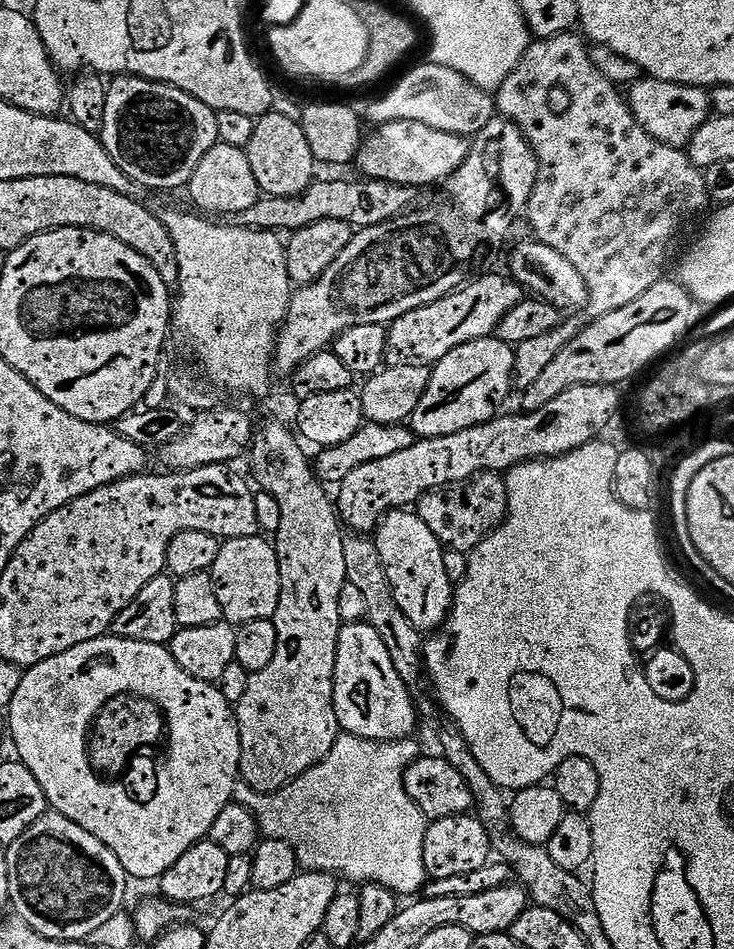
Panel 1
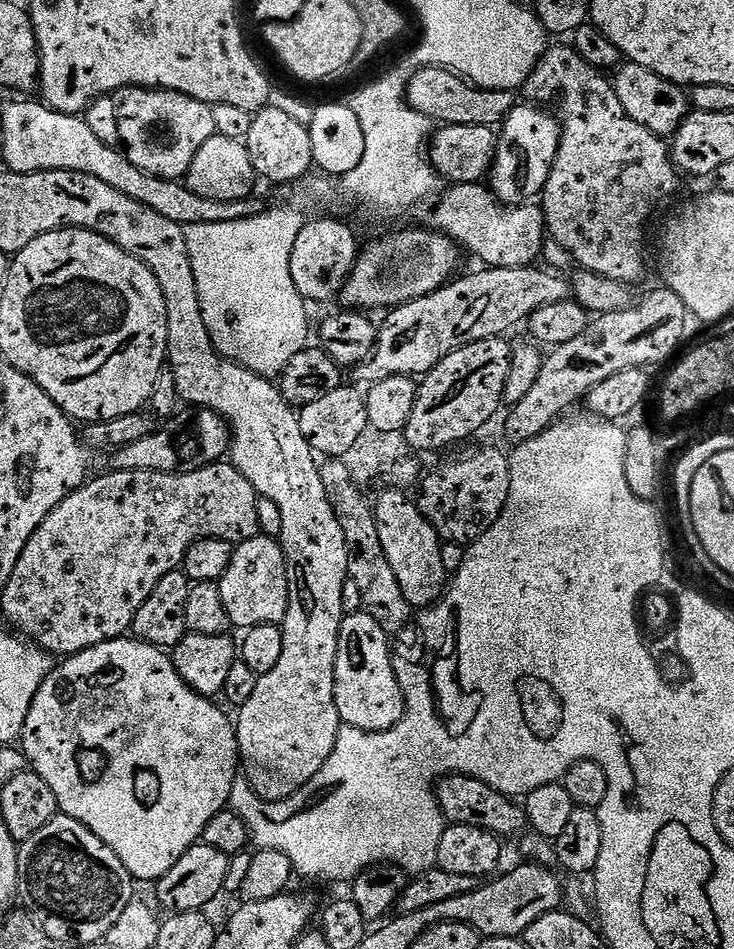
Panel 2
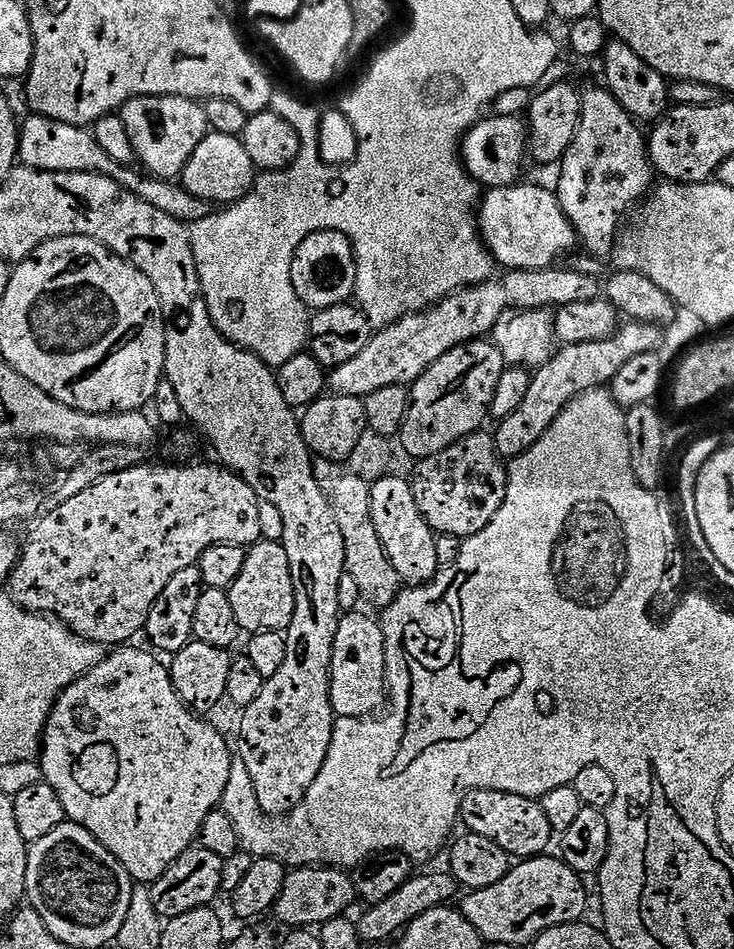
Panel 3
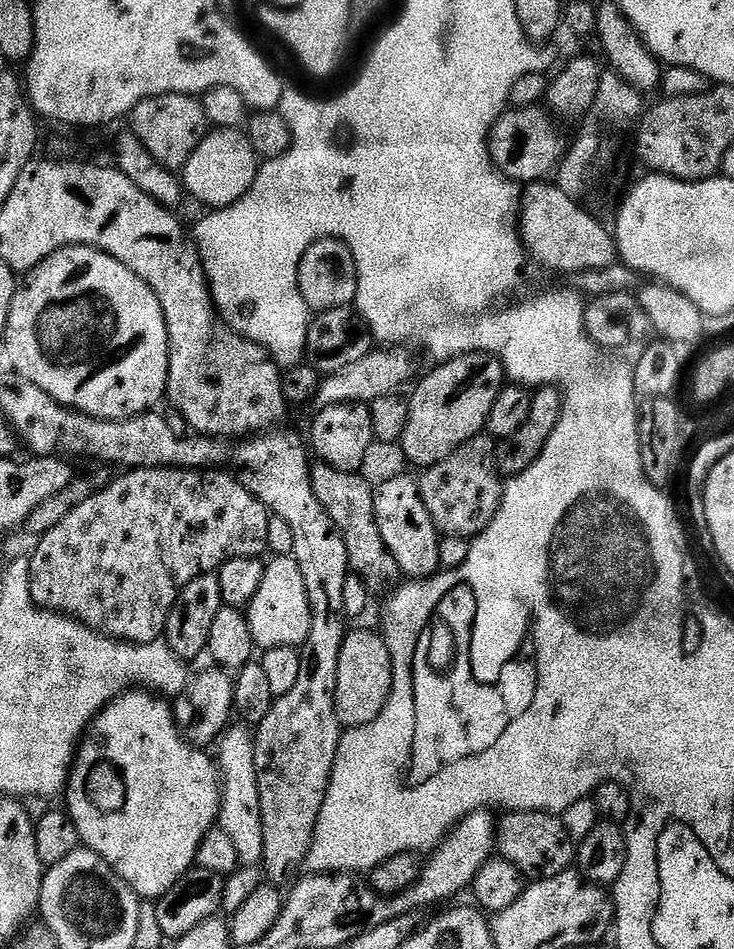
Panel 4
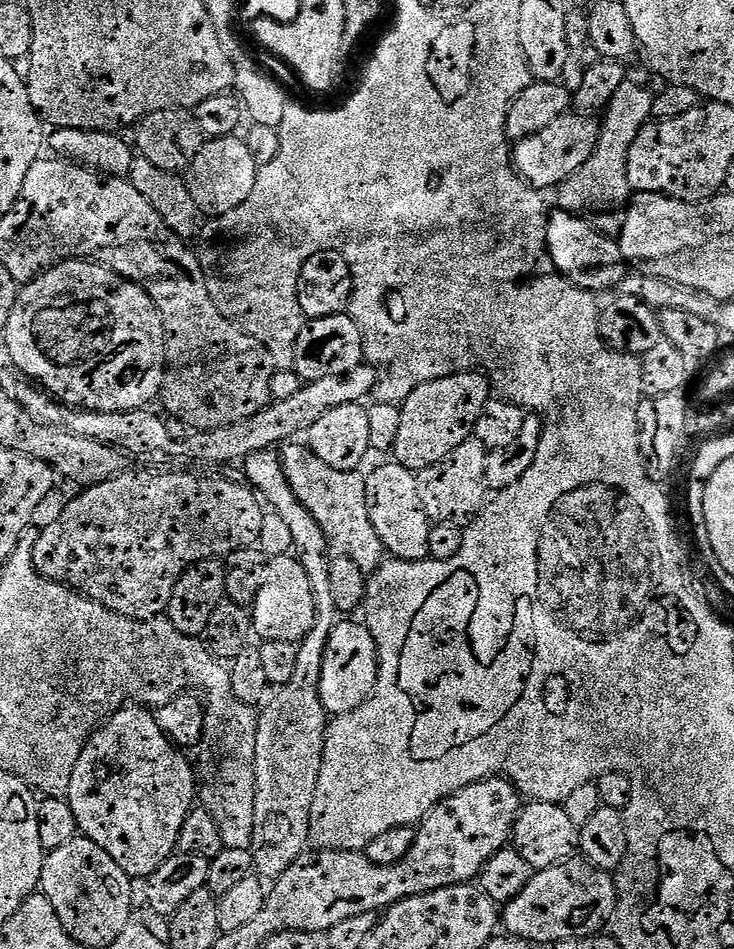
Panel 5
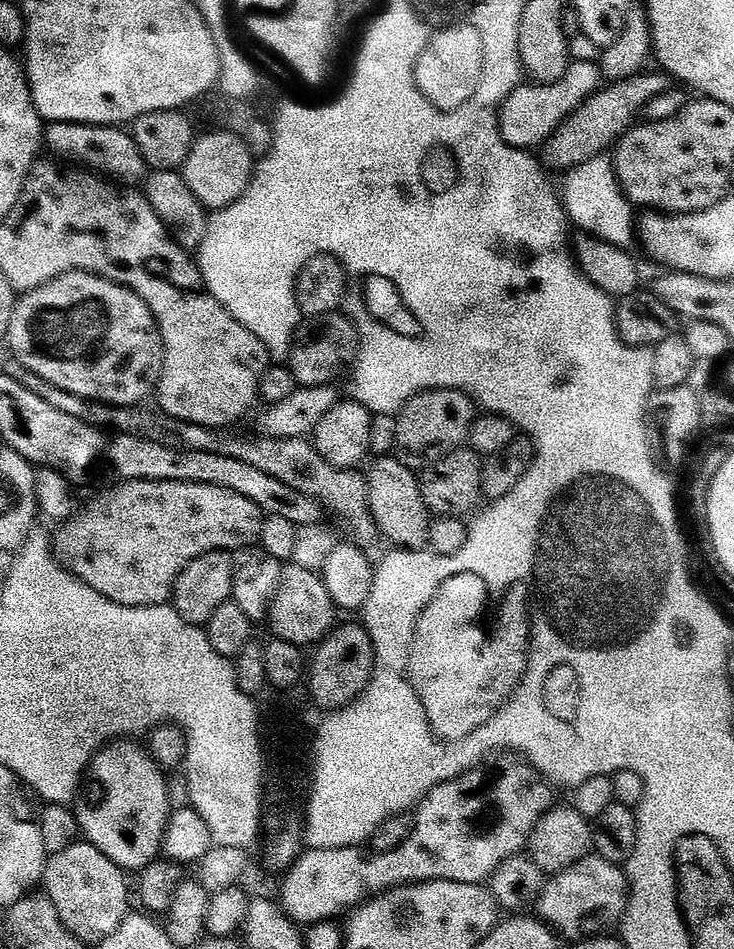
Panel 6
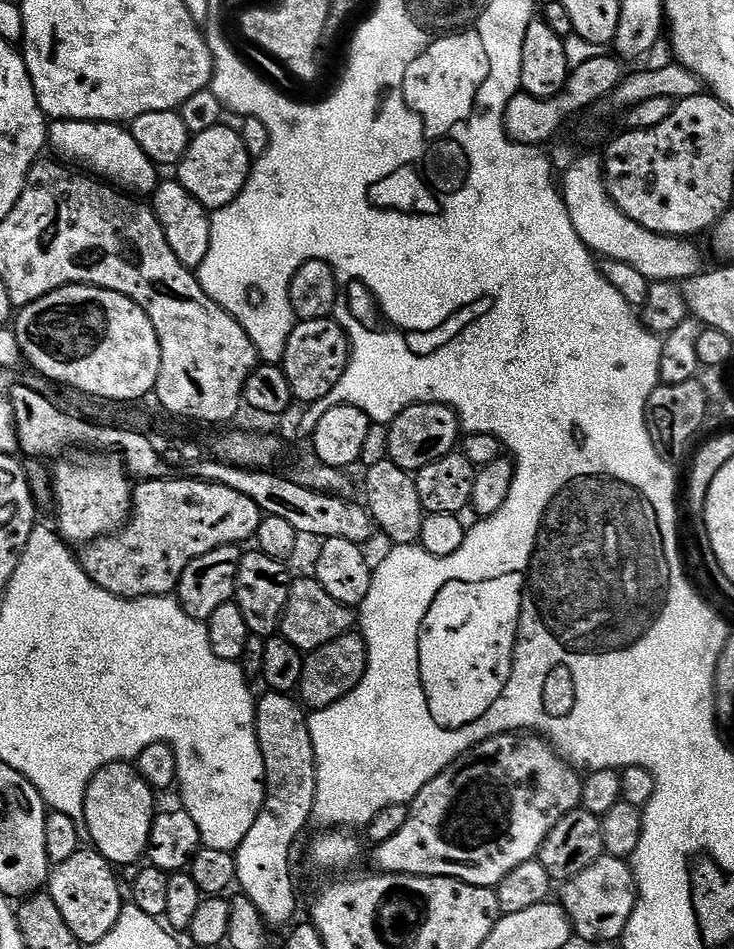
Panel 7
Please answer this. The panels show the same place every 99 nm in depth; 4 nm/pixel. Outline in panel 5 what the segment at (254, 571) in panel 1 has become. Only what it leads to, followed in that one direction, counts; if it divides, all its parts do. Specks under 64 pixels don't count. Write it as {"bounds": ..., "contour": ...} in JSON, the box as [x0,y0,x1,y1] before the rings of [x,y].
{"bounds":[250,555,316,645],"contour":[[[295,555],[273,556],[270,559],[270,571],[261,593],[250,605],[252,630],[261,641],[290,642],[299,645],[316,625],[316,599],[314,586],[310,586],[310,577],[300,565]]]}

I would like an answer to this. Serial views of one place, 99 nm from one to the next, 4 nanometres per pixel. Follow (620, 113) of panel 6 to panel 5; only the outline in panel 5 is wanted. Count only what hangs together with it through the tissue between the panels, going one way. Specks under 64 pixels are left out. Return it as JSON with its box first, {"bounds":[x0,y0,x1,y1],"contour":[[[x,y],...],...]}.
{"bounds":[522,110,607,190],"contour":[[[573,110],[554,126],[550,126],[550,130],[542,130],[538,138],[522,148],[522,167],[528,185],[537,190],[559,189],[566,178],[578,174],[578,170],[582,170],[582,166],[589,164],[590,158],[598,154],[598,146],[602,144],[606,128],[607,121],[603,111]]]}

